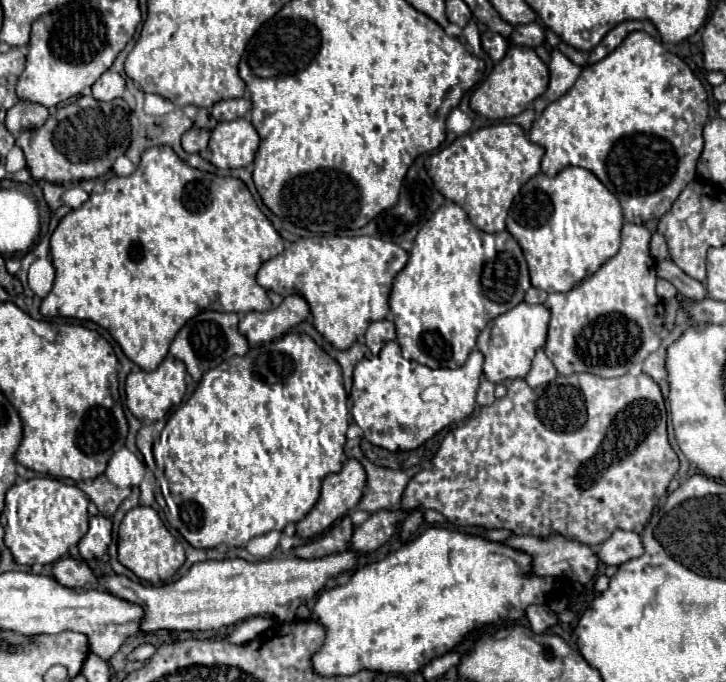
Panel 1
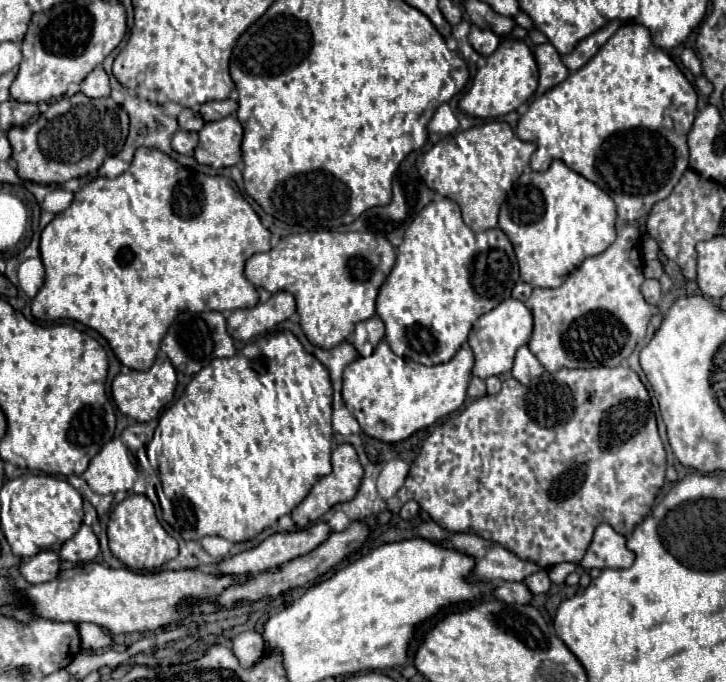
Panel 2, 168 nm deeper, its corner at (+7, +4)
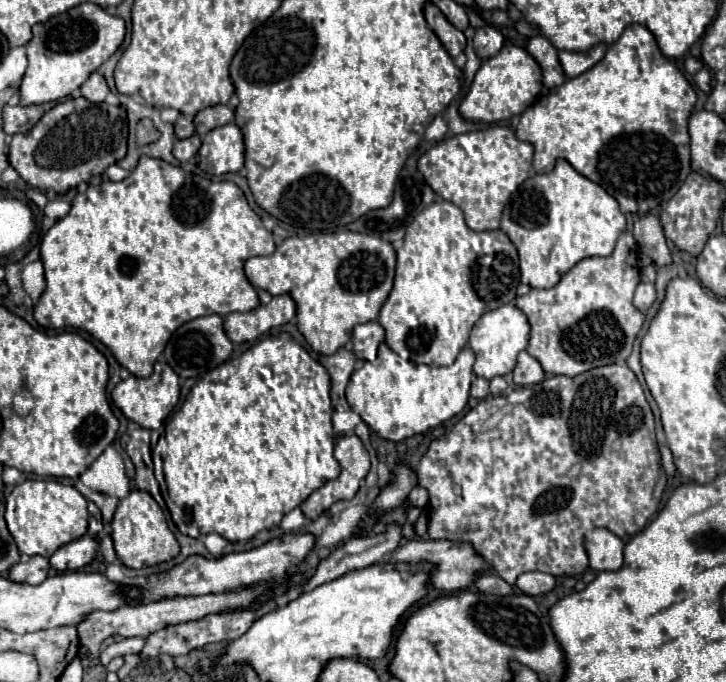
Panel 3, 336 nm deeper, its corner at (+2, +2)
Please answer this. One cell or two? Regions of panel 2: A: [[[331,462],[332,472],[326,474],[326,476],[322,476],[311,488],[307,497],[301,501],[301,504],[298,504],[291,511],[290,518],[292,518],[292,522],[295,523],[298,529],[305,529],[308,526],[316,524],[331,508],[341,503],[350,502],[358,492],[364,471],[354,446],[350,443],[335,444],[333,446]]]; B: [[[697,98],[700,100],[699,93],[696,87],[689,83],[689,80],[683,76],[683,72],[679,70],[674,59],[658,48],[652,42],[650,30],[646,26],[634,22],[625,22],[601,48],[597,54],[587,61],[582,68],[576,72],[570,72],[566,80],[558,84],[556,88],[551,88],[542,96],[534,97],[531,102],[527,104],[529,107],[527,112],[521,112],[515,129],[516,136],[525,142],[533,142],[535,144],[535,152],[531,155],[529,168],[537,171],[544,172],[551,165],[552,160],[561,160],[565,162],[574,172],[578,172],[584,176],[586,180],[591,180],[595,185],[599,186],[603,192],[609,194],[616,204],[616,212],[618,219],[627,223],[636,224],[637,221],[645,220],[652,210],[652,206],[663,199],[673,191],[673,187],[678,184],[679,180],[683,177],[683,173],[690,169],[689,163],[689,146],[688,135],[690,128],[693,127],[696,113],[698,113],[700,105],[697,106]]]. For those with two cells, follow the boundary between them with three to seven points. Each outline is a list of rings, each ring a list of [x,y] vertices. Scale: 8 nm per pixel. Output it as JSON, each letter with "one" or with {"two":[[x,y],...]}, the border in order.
{"A":"one","B":"one"}

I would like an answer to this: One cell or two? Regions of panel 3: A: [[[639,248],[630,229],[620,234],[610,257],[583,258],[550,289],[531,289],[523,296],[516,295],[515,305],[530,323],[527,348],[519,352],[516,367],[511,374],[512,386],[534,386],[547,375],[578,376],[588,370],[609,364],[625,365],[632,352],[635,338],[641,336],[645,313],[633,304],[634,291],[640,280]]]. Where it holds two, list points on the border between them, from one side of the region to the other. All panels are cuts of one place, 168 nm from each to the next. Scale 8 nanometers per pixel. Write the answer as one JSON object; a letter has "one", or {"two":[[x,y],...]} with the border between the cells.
{"A":{"two":[[525,348],[537,362],[546,375]]}}

